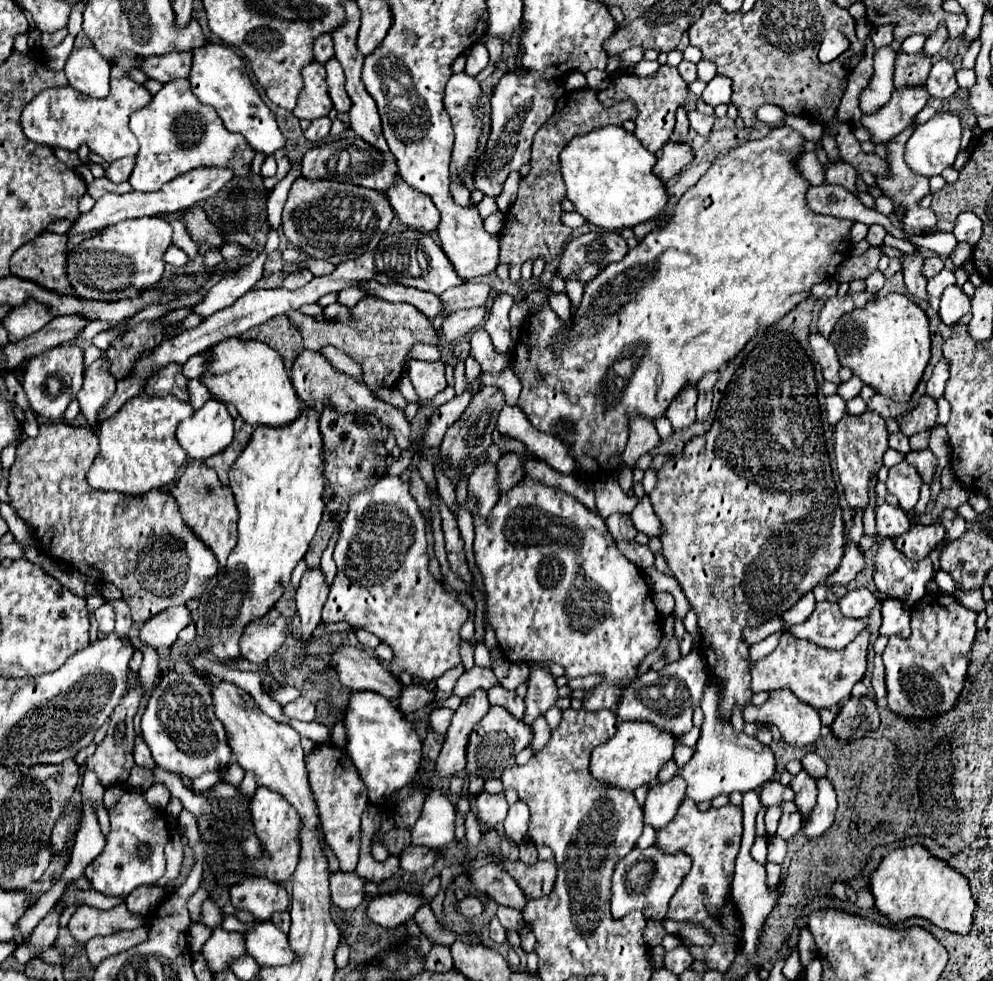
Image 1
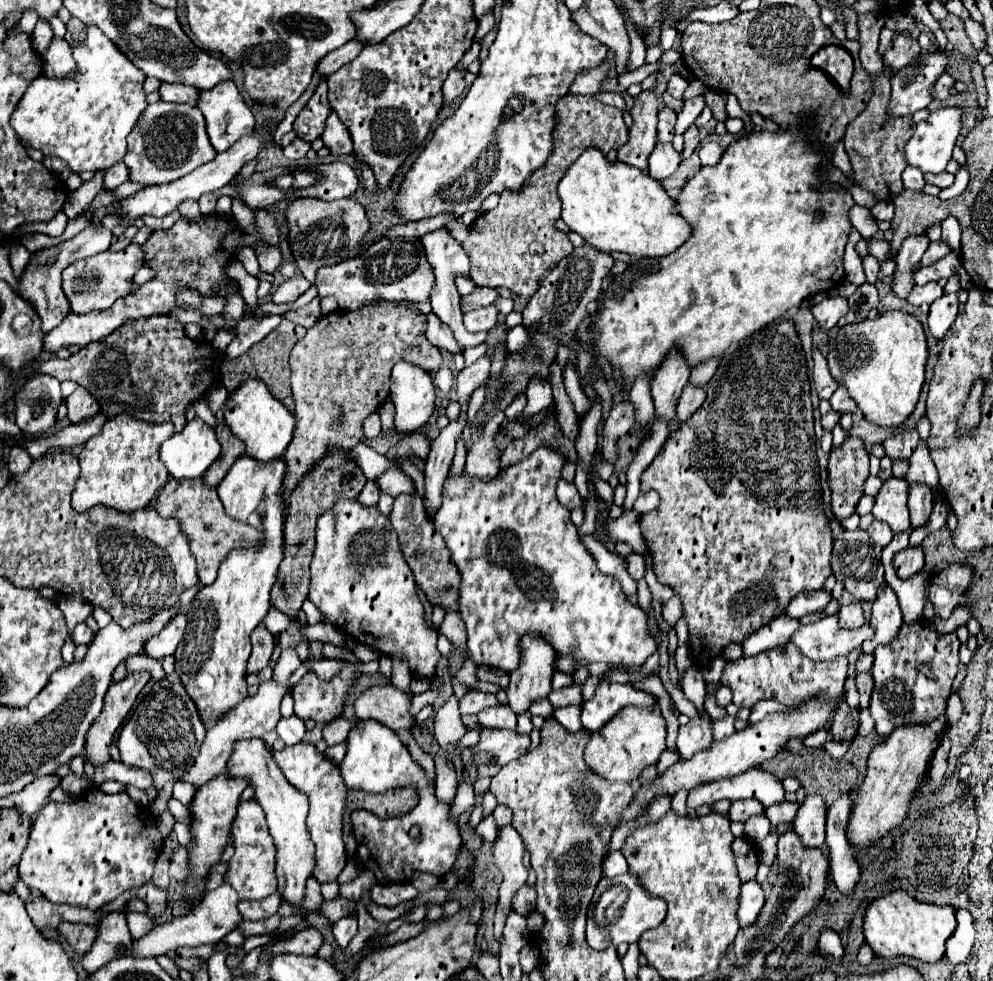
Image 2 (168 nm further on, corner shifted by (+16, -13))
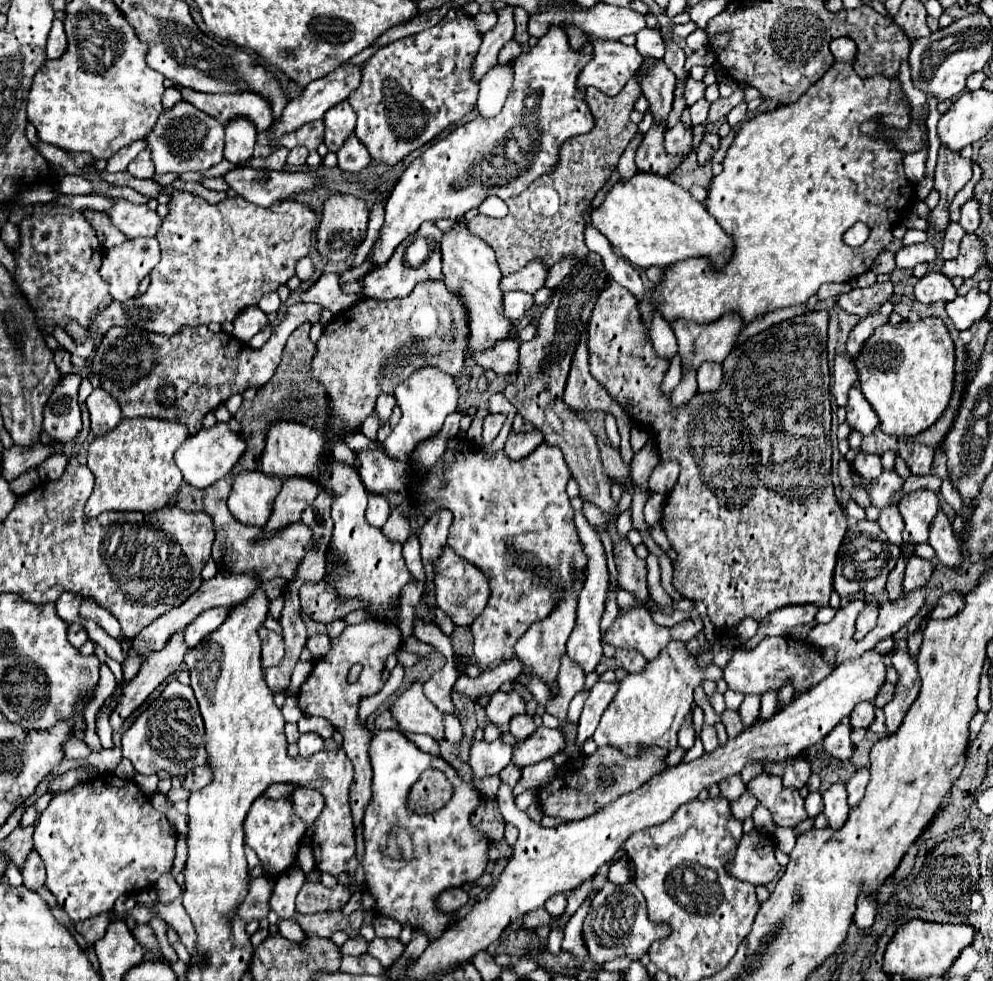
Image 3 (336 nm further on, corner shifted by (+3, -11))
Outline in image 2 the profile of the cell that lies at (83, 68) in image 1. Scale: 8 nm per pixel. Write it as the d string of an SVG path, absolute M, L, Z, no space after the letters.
M54 38L42 60L44 60L44 74L48 78L66 78L70 72L76 70L72 48L64 38Z

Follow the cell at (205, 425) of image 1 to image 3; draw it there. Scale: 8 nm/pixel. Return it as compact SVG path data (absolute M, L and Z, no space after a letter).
M215 424L213 428L201 428L201 432L197 432L195 436L189 436L185 440L185 444L179 448L175 462L179 466L179 470L183 472L183 478L189 486L193 488L209 488L211 484L215 484L217 480L221 480L223 476L227 476L233 466L239 462L239 458L243 456L243 452L247 450L245 440L233 432L229 428L229 424Z

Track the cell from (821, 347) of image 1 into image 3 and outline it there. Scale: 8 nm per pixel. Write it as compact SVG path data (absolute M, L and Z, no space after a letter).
M835 356L833 364L833 392L837 406L847 406L847 392L859 382L857 368L845 356Z

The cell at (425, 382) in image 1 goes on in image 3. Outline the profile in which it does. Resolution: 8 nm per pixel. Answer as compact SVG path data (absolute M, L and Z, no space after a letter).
M429 366L429 368L417 370L409 380L399 384L395 390L395 398L397 398L397 406L401 408L403 416L399 424L391 430L391 434L399 434L399 436L387 436L387 440L383 442L383 448L391 460L407 462L409 454L417 446L415 440L421 442L421 440L435 436L441 430L445 418L457 410L459 392L457 392L453 376Z

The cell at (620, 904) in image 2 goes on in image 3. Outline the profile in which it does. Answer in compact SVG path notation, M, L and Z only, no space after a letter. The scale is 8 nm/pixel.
M607 882L591 900L591 908L583 920L583 942L591 960L599 964L611 962L621 956L641 960L641 956L649 952L649 946L665 936L669 936L669 928L655 926L645 916L645 898L633 882L623 886Z

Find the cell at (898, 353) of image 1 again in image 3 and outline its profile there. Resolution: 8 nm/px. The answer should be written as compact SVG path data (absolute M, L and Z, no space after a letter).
M925 318L919 322L901 322L897 326L885 324L865 342L861 354L855 360L859 372L859 386L873 410L879 416L879 426L885 434L893 436L917 436L933 426L949 406L955 382L955 346L947 326L939 318Z

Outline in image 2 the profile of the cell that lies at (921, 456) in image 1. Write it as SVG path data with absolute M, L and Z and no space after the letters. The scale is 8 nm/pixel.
M920 482L910 484L908 488L908 508L912 526L918 528L928 522L928 516L932 512L932 490Z

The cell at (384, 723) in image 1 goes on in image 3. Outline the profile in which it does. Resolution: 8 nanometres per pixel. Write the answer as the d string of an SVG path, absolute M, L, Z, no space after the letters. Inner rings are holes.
M379 730L375 732L369 748L373 766L373 796L363 816L363 872L367 892L375 898L375 912L397 920L401 926L409 924L413 930L423 932L429 942L435 942L447 928L451 928L457 918L453 912L437 910L437 898L449 888L461 888L463 884L473 884L489 862L489 838L477 832L469 816L481 804L481 794L461 780L459 772L439 756L419 750L409 742L399 730ZM427 768L441 770L453 784L453 798L441 810L417 816L409 810L407 800L413 782L419 780ZM399 828L403 838L399 846L403 850L403 860L391 860L383 854L387 834Z

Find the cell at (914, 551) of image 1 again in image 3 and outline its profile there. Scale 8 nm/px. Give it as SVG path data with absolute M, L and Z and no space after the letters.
M911 556L907 562L907 570L905 570L905 580L903 580L903 590L905 594L917 588L923 588L933 572L933 562L923 560L919 556Z

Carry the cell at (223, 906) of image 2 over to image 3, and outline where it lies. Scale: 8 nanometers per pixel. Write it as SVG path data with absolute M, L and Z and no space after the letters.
M271 876L253 878L249 884L249 894L239 908L239 916L245 918L247 922L253 918L257 920L265 918L269 914L269 898L273 894L273 888L275 888L275 880Z

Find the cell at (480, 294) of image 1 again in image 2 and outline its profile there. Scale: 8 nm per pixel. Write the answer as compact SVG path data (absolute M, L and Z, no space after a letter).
M476 288L472 294L460 300L460 310L470 312L476 308L484 308L484 306L490 306L496 298L498 298L498 292L494 288Z

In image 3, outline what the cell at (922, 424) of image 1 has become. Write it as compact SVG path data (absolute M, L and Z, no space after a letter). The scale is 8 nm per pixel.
M909 444L903 448L903 452L905 454L899 454L899 456L907 462L911 474L917 474L917 476L929 474L933 464L933 448L925 444Z

